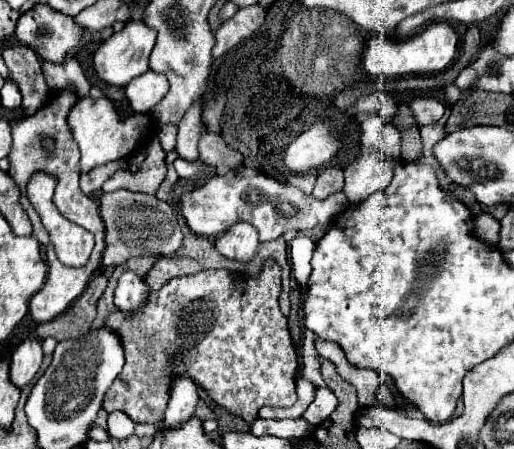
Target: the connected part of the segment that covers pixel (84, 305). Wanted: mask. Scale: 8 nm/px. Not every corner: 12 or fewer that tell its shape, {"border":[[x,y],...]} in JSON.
{"border":[[98,274],[76,304],[40,324],[36,336],[68,340],[90,330],[108,286]]}

